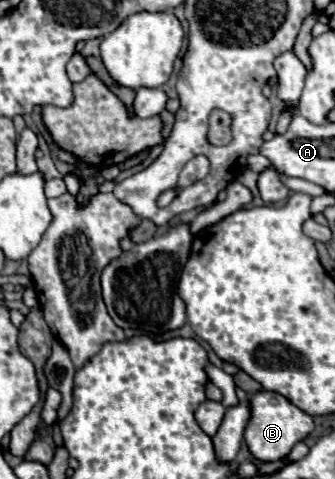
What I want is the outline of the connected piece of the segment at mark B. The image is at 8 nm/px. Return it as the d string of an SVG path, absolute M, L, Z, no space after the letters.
M262 389L256 395L252 395L248 399L248 403L252 405L252 417L248 419L244 439L248 443L250 453L258 461L276 461L276 459L286 457L290 453L292 445L302 441L314 429L312 417L306 415L302 409L298 409L296 405L292 405L286 397L282 397L278 393Z

